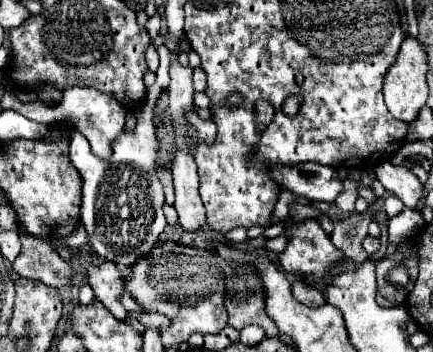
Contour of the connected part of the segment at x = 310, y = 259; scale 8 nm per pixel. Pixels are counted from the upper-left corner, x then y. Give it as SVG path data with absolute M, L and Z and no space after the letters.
M314 218L294 226L288 224L286 234L290 236L290 240L278 260L282 270L286 272L324 278L328 266L344 258L344 254L332 244L330 236Z

